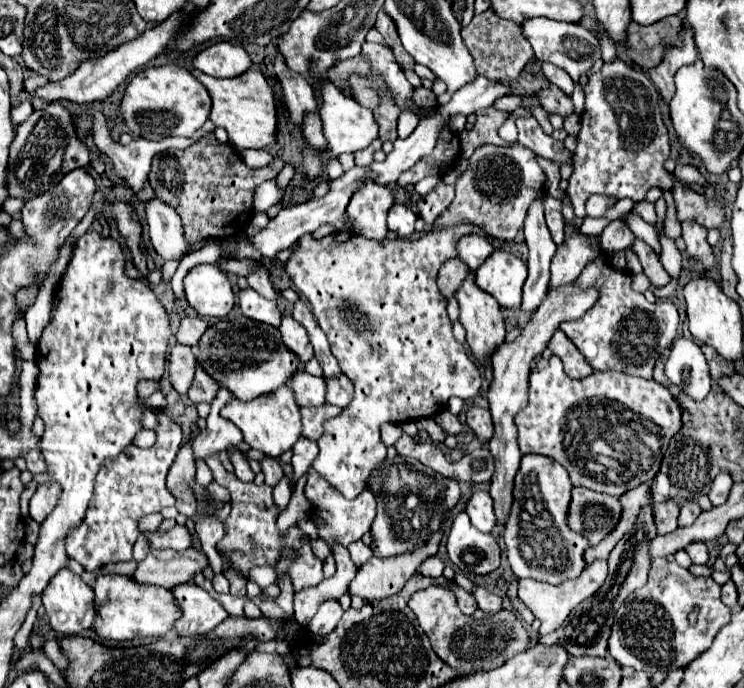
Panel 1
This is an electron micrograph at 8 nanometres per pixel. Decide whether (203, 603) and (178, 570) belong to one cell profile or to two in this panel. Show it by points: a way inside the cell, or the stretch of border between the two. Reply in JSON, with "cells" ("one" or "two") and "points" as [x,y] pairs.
{"cells":"two","points":[[171,590],[174,587],[176,587],[176,585],[193,582]]}

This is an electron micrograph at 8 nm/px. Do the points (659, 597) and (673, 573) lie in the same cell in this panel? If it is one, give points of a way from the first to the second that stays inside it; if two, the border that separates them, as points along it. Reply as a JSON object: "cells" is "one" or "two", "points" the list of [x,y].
{"cells":"one","points":[[663,599]]}

